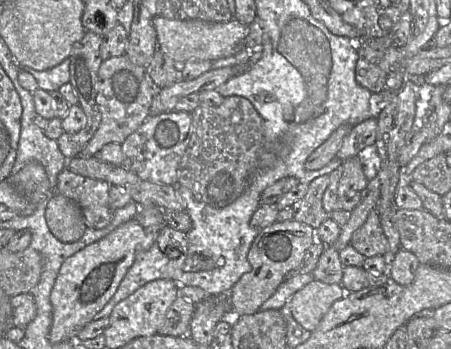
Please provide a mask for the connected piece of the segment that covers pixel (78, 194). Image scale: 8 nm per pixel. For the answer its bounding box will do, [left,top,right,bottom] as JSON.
[55,168,113,229]

